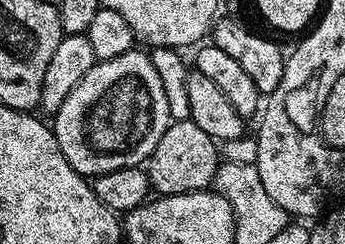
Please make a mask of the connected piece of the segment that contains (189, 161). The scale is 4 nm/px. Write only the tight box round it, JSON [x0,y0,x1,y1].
[144,119,220,195]

